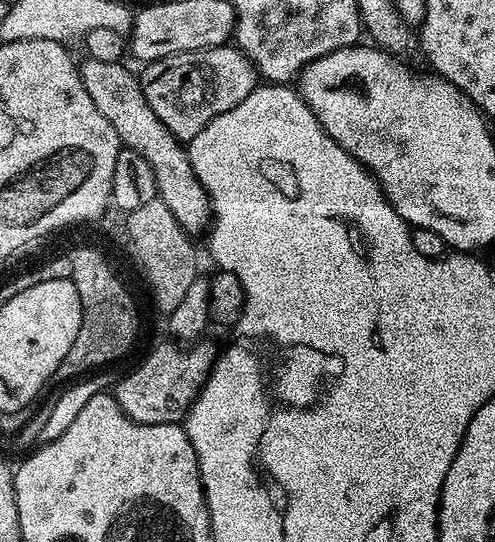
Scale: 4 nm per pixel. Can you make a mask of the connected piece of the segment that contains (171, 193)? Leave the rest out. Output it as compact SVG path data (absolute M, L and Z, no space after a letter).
M85 57L79 63L83 89L87 89L87 97L95 101L95 109L111 121L115 133L121 138L122 144L128 150L139 153L147 165L155 173L155 185L157 186L157 198L175 213L175 221L184 229L190 237L197 237L201 230L208 228L211 223L211 200L205 192L205 184L199 181L195 169L191 169L189 152L170 133L167 125L151 113L151 105L143 97L140 78L125 68L124 62L95 61Z

